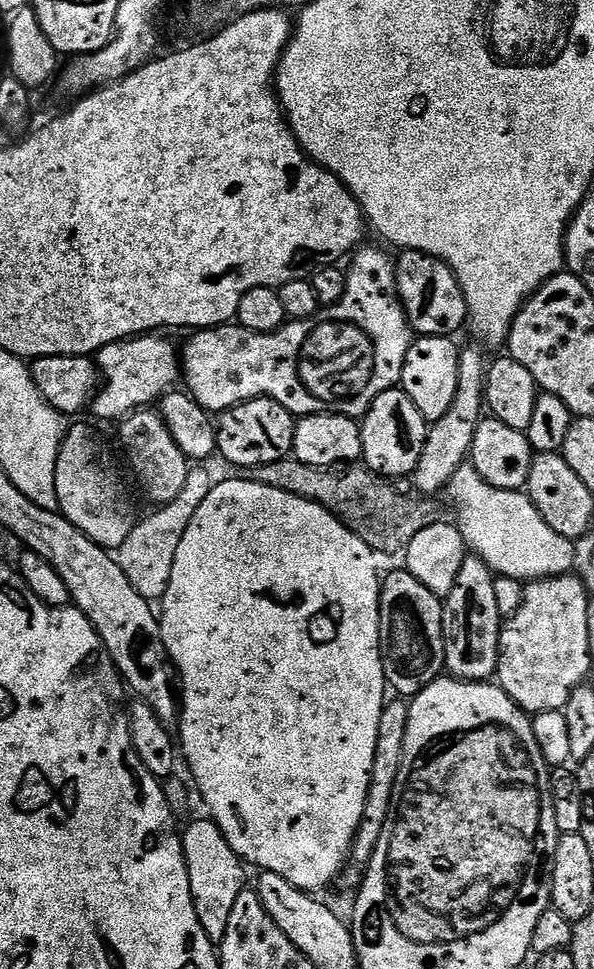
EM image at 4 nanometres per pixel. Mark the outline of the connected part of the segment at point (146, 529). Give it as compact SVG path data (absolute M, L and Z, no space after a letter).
M202 464L193 465L178 494L174 494L166 505L161 505L156 513L139 519L126 536L126 541L116 549L116 557L123 573L130 579L134 588L150 602L163 599L166 587L169 586L179 543L190 526L190 519L194 518L195 511L202 506L203 499L212 489L214 477L205 468L207 467Z

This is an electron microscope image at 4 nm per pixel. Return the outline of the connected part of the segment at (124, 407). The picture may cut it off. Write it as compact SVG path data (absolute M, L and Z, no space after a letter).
M145 334L134 336L130 340L119 340L110 346L101 348L95 353L94 359L102 383L98 391L93 395L90 405L90 412L93 412L100 420L113 420L119 422L126 416L132 415L155 405L161 396L173 391L182 380L182 356L176 348L167 340L164 334Z

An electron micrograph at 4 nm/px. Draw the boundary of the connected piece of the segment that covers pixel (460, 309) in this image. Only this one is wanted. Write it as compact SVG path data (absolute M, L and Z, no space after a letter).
M404 250L399 253L396 260L396 289L400 300L404 303L404 309L408 315L408 323L412 325L413 333L417 337L422 336L450 336L455 337L460 327L465 327L468 320L468 307L464 291L460 285L460 279L452 272L452 267L437 256L428 256L424 252Z

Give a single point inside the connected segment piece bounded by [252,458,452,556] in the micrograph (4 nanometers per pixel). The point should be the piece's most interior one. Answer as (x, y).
(385, 519)

